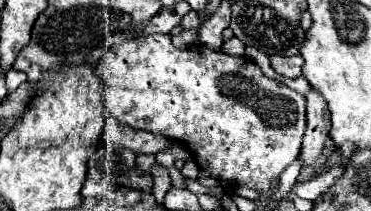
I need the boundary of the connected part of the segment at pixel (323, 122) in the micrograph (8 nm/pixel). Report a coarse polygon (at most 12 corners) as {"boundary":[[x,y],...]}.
{"boundary":[[311,91],[301,167],[315,165],[329,137],[329,109]]}

